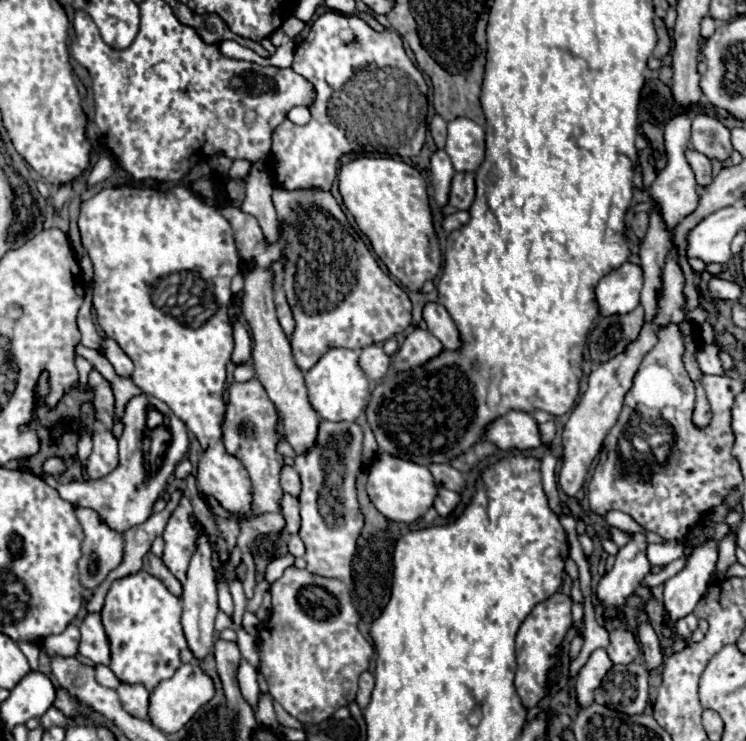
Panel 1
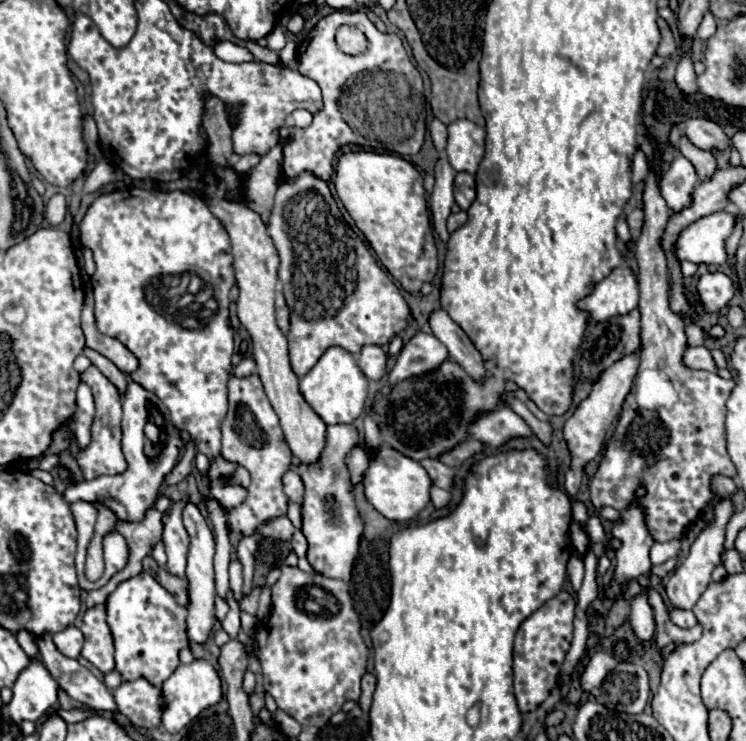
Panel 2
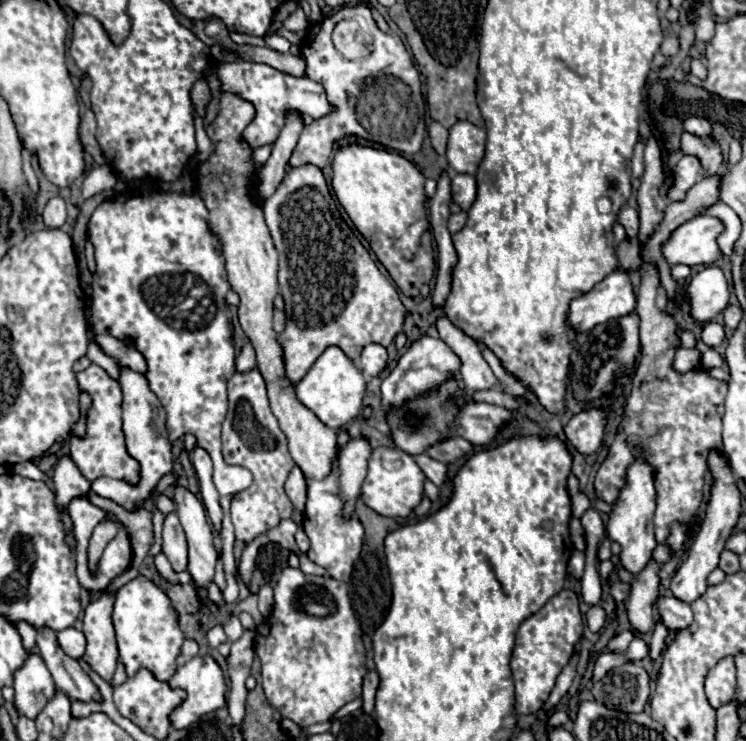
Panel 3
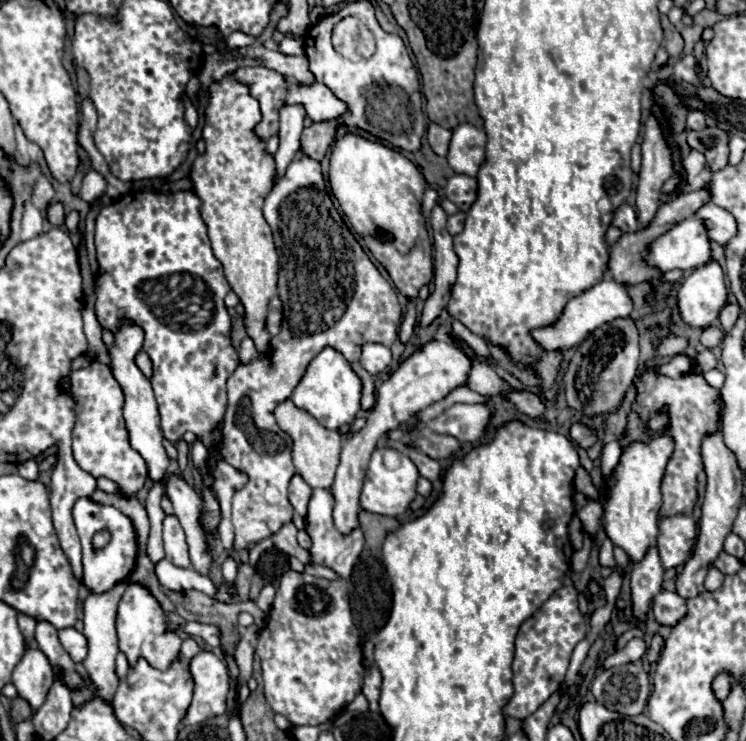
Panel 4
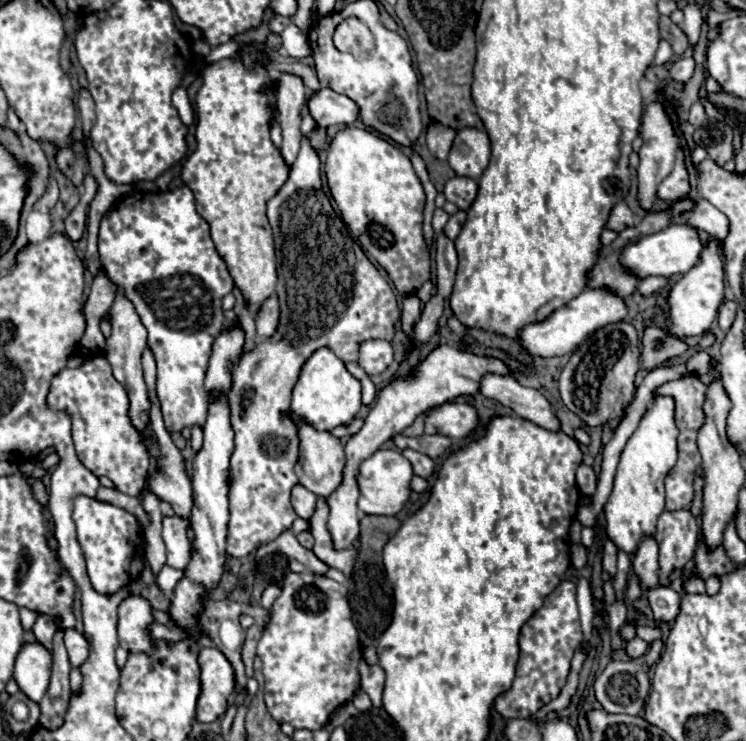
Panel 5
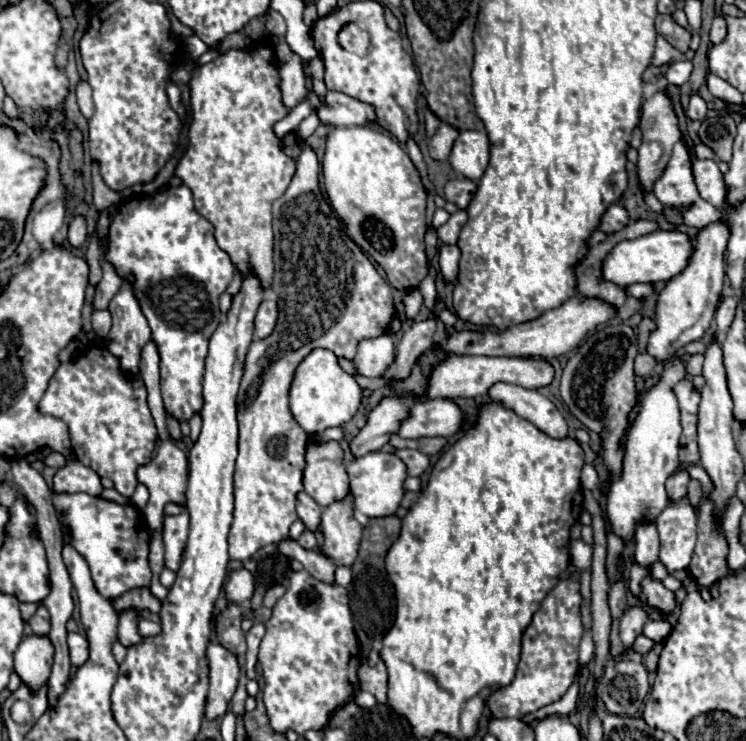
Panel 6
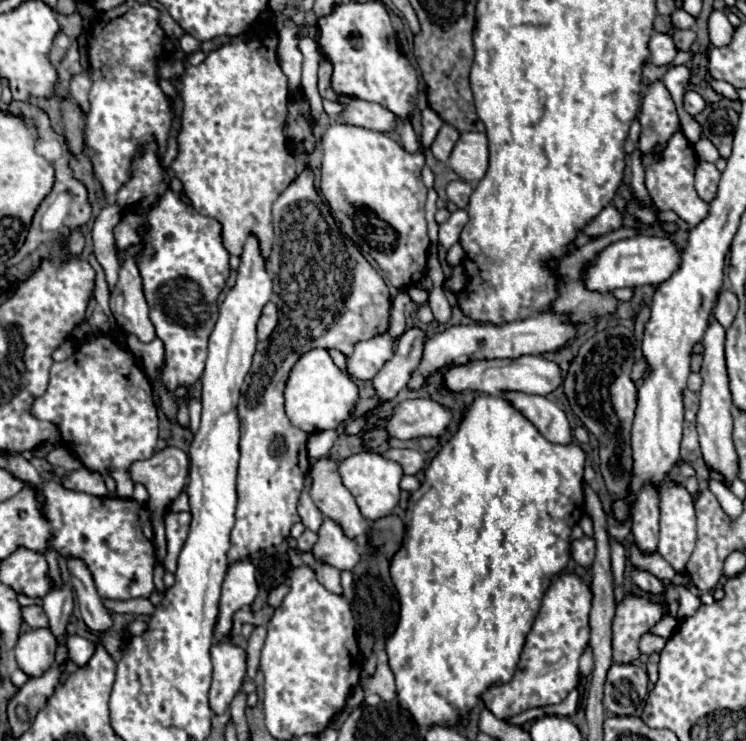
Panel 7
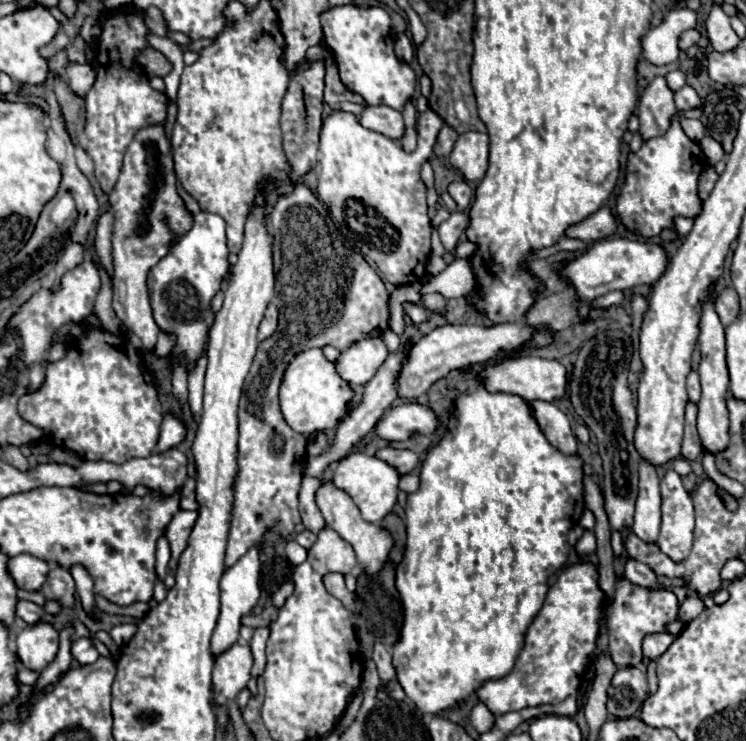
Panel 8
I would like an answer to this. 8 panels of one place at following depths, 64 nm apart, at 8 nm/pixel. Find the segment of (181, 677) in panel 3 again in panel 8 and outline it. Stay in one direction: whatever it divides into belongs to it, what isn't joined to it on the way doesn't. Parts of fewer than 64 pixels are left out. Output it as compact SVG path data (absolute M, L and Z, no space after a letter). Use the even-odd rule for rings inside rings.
M238 642L228 652L220 654L214 662L212 686L214 700L218 704L234 704L238 692L242 692L250 680L250 670L254 664L254 656L248 644Z

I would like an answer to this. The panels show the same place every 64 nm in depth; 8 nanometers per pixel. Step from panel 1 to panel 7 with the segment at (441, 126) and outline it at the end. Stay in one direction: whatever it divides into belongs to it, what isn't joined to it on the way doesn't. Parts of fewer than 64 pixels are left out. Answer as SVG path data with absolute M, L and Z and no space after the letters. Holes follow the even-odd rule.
M444 124L444 126L440 128L440 132L438 132L438 136L436 136L434 144L430 146L432 154L436 156L436 160L440 160L440 162L446 162L458 138L460 138L460 134L456 132L456 128L452 128L450 124Z

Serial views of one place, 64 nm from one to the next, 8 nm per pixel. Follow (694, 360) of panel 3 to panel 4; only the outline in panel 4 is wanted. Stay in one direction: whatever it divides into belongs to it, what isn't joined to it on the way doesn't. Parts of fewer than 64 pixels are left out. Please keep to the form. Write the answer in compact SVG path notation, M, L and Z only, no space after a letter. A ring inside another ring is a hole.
M684 354L674 356L670 362L662 362L658 366L658 374L660 376L670 376L670 378L680 378L684 374L690 372L690 358Z

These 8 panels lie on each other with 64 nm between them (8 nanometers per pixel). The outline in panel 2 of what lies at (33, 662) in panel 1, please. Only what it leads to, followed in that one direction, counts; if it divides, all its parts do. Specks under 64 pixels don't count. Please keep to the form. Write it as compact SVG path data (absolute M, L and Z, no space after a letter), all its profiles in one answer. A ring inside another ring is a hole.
M18 630L16 638L18 638L18 644L24 648L24 652L26 652L30 658L36 658L36 654L38 654L36 638L34 638L28 630Z

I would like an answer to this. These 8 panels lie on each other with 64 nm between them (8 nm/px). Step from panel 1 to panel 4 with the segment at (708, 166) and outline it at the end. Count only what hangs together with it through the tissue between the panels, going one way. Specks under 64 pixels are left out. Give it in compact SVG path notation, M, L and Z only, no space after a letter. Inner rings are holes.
M706 126L704 130L688 132L688 144L694 150L704 152L706 162L714 172L728 164L728 140L728 132L718 126Z

